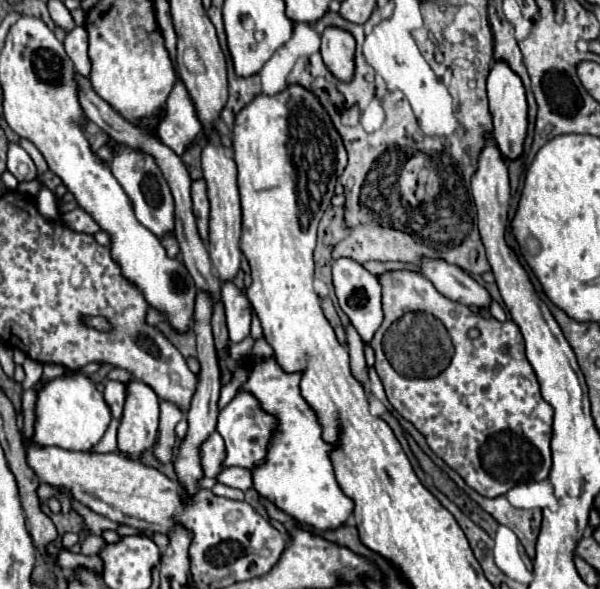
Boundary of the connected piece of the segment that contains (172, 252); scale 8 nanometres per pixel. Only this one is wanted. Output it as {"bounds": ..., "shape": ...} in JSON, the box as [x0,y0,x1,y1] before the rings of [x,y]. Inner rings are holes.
{"bounds":[160,233,180,259],"shape":[[[170,233],[170,235],[162,235],[160,241],[162,241],[164,249],[166,249],[166,255],[170,255],[170,259],[176,259],[178,253],[180,253],[180,247],[178,247],[178,239],[176,239],[176,235],[174,235],[174,233]]]}

